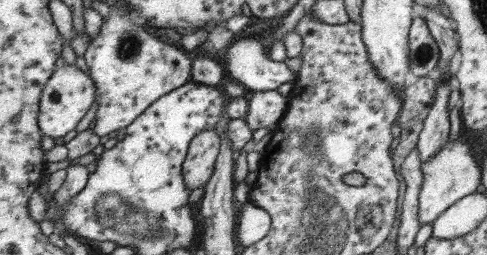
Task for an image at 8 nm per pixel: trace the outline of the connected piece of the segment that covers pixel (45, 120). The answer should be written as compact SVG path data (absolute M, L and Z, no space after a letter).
M66 64L56 69L43 86L40 97L37 119L43 135L53 139L67 136L67 133L73 131L79 125L79 121L85 117L85 113L93 105L94 96L95 86L92 77L77 68L75 64Z

